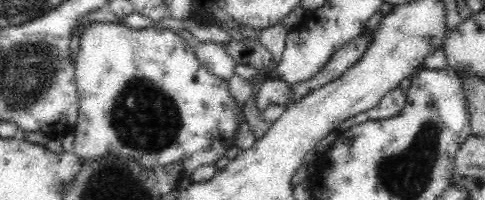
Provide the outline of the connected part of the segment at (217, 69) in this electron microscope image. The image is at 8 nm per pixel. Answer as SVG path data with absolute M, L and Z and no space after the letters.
M198 42L194 47L200 64L203 64L212 74L226 82L235 75L237 62L228 54L221 43Z

